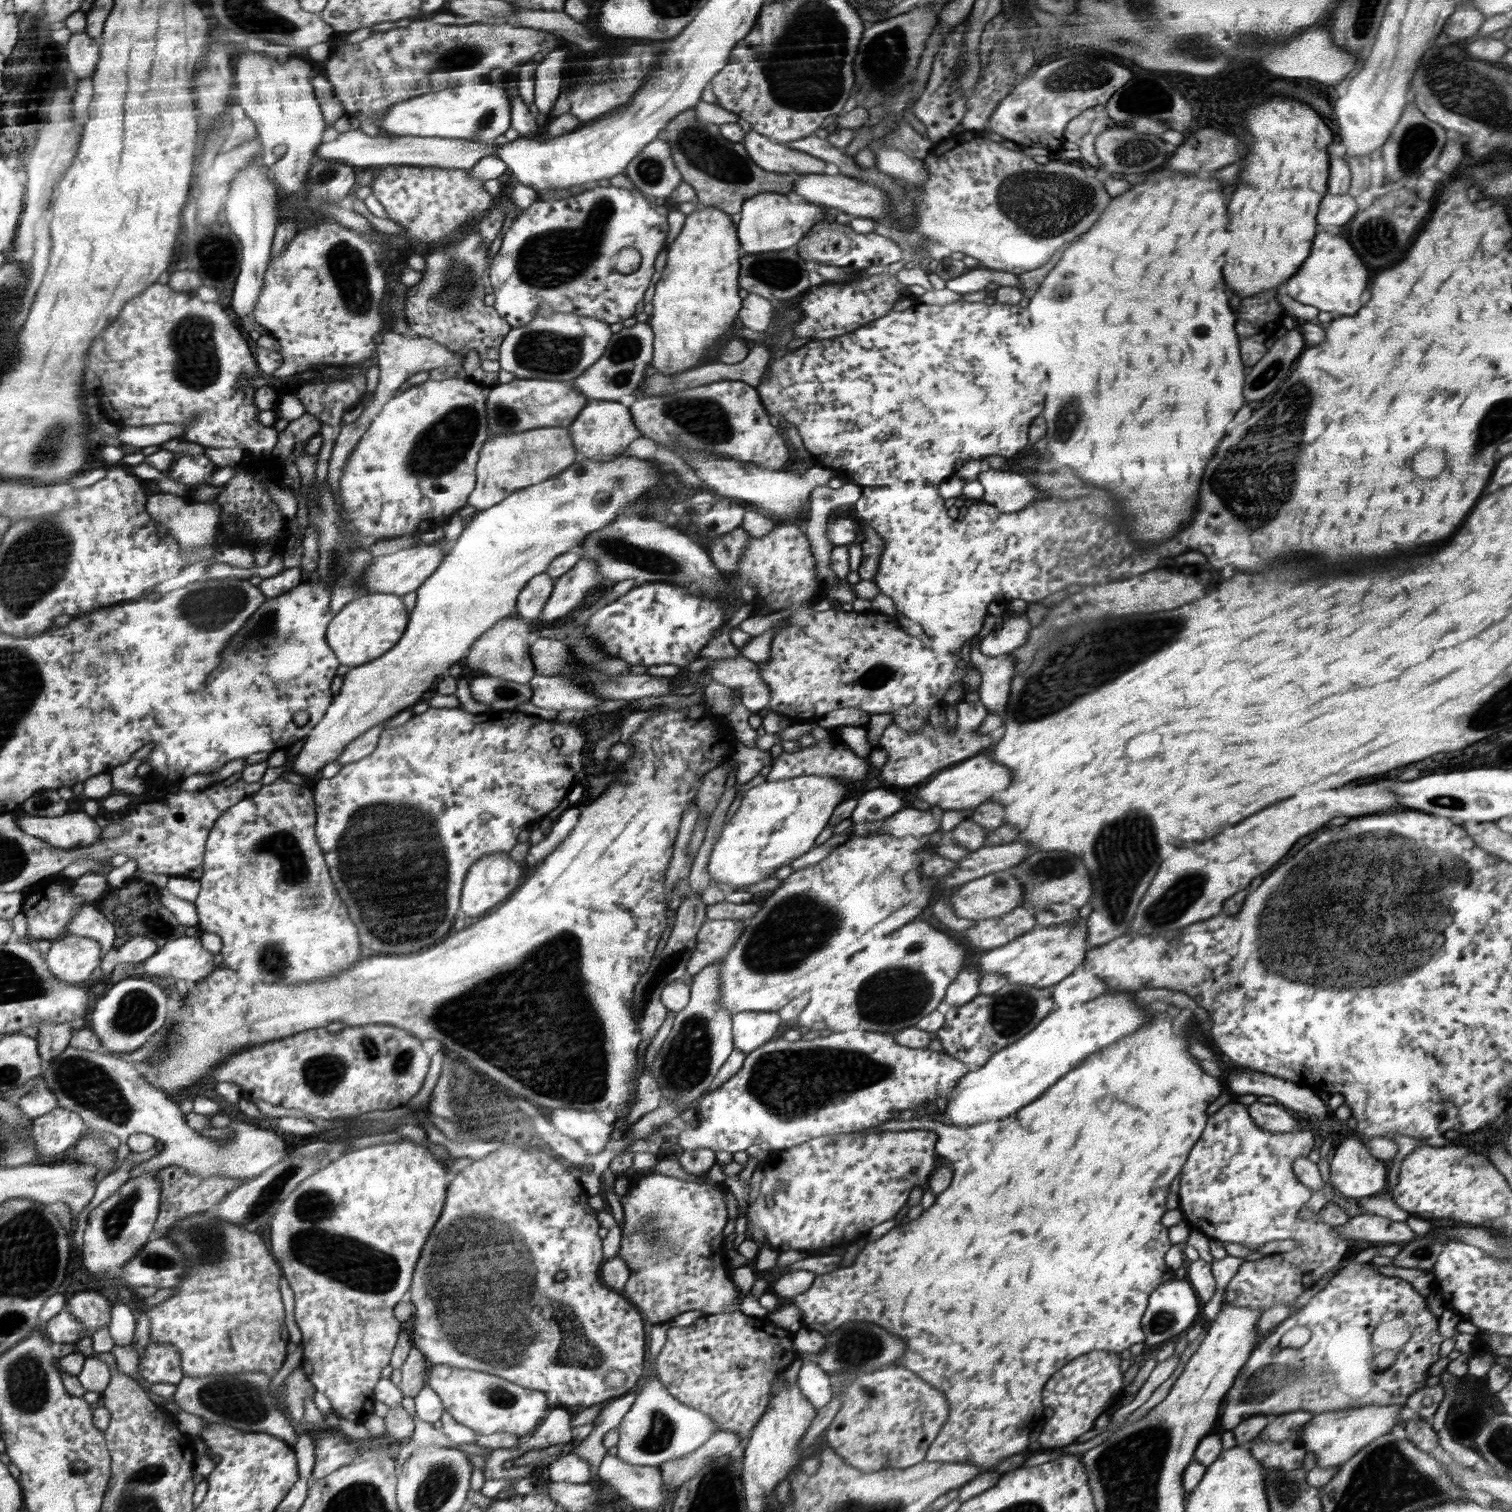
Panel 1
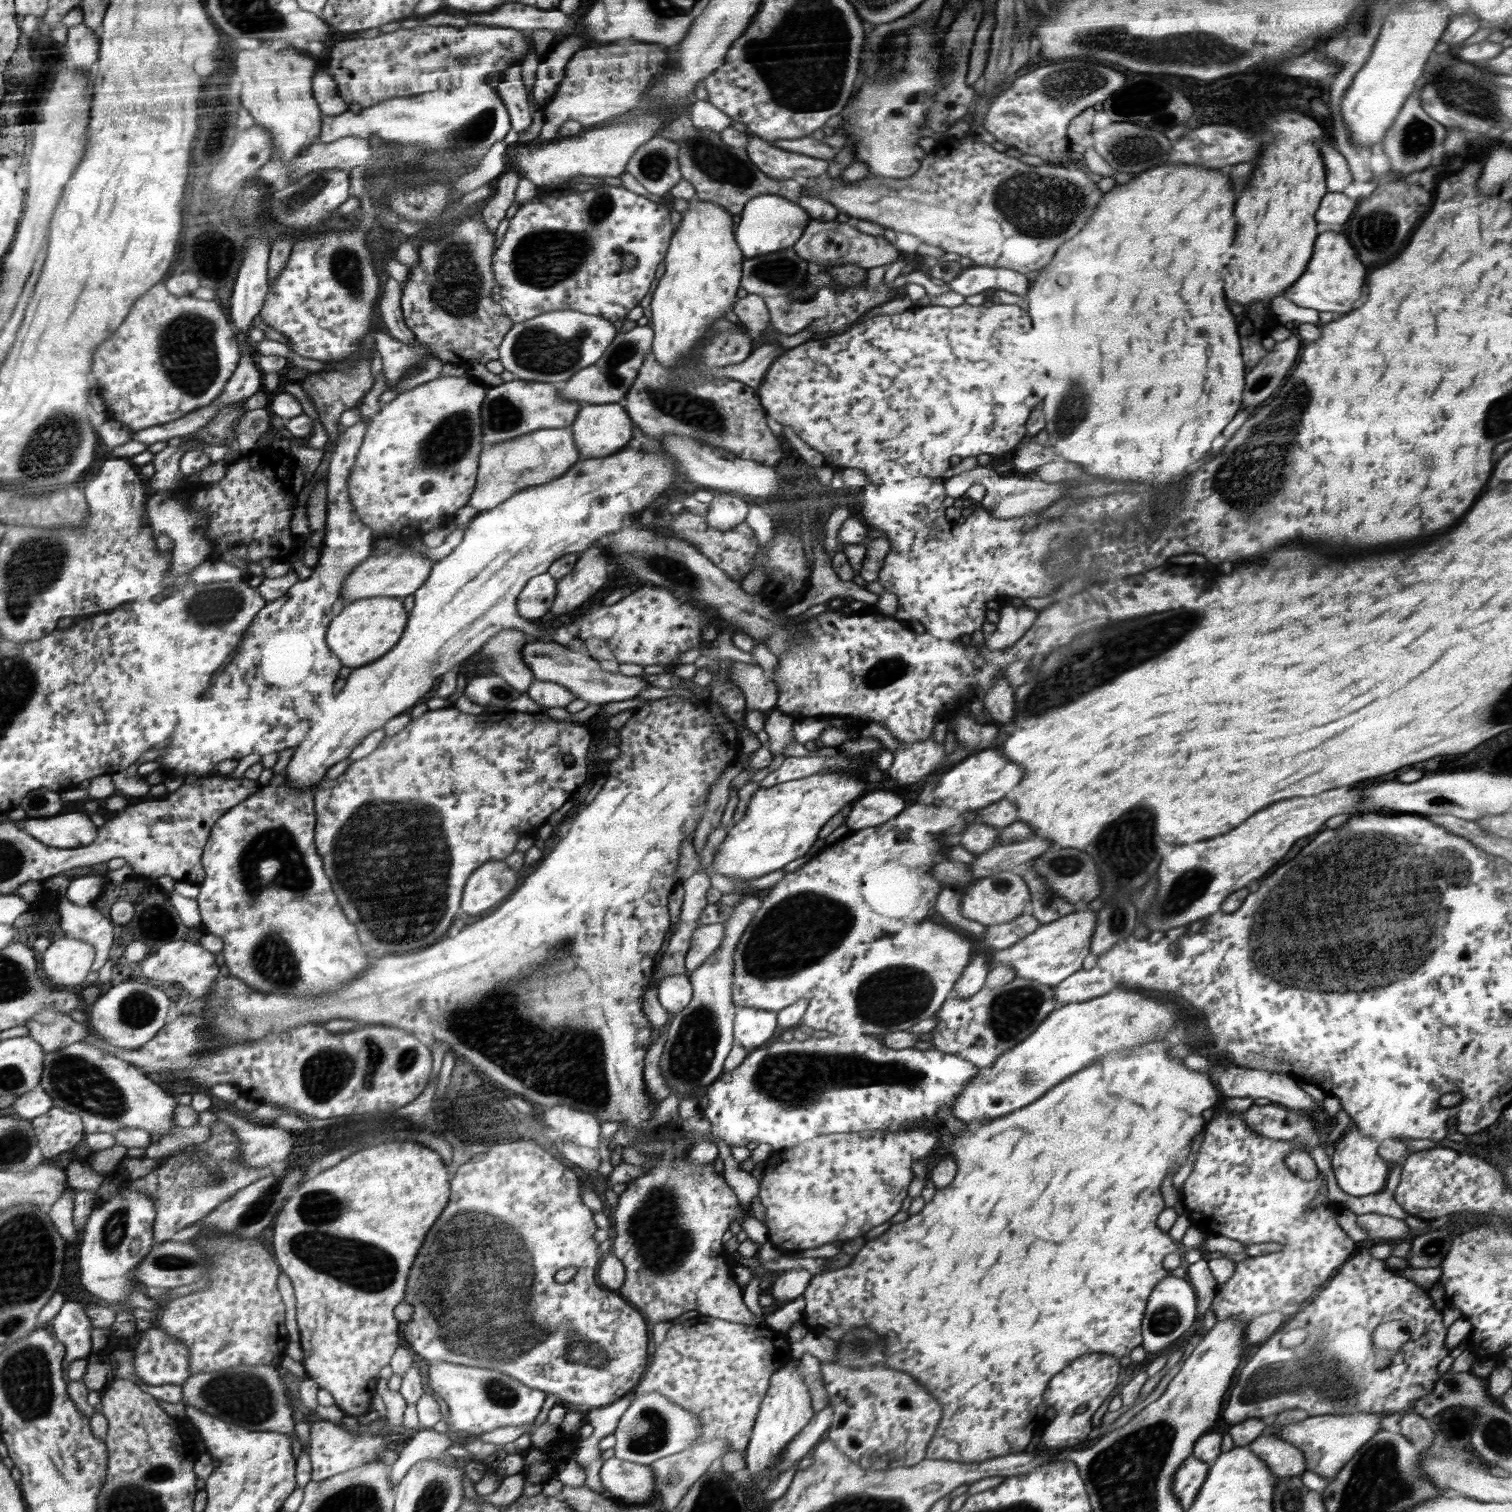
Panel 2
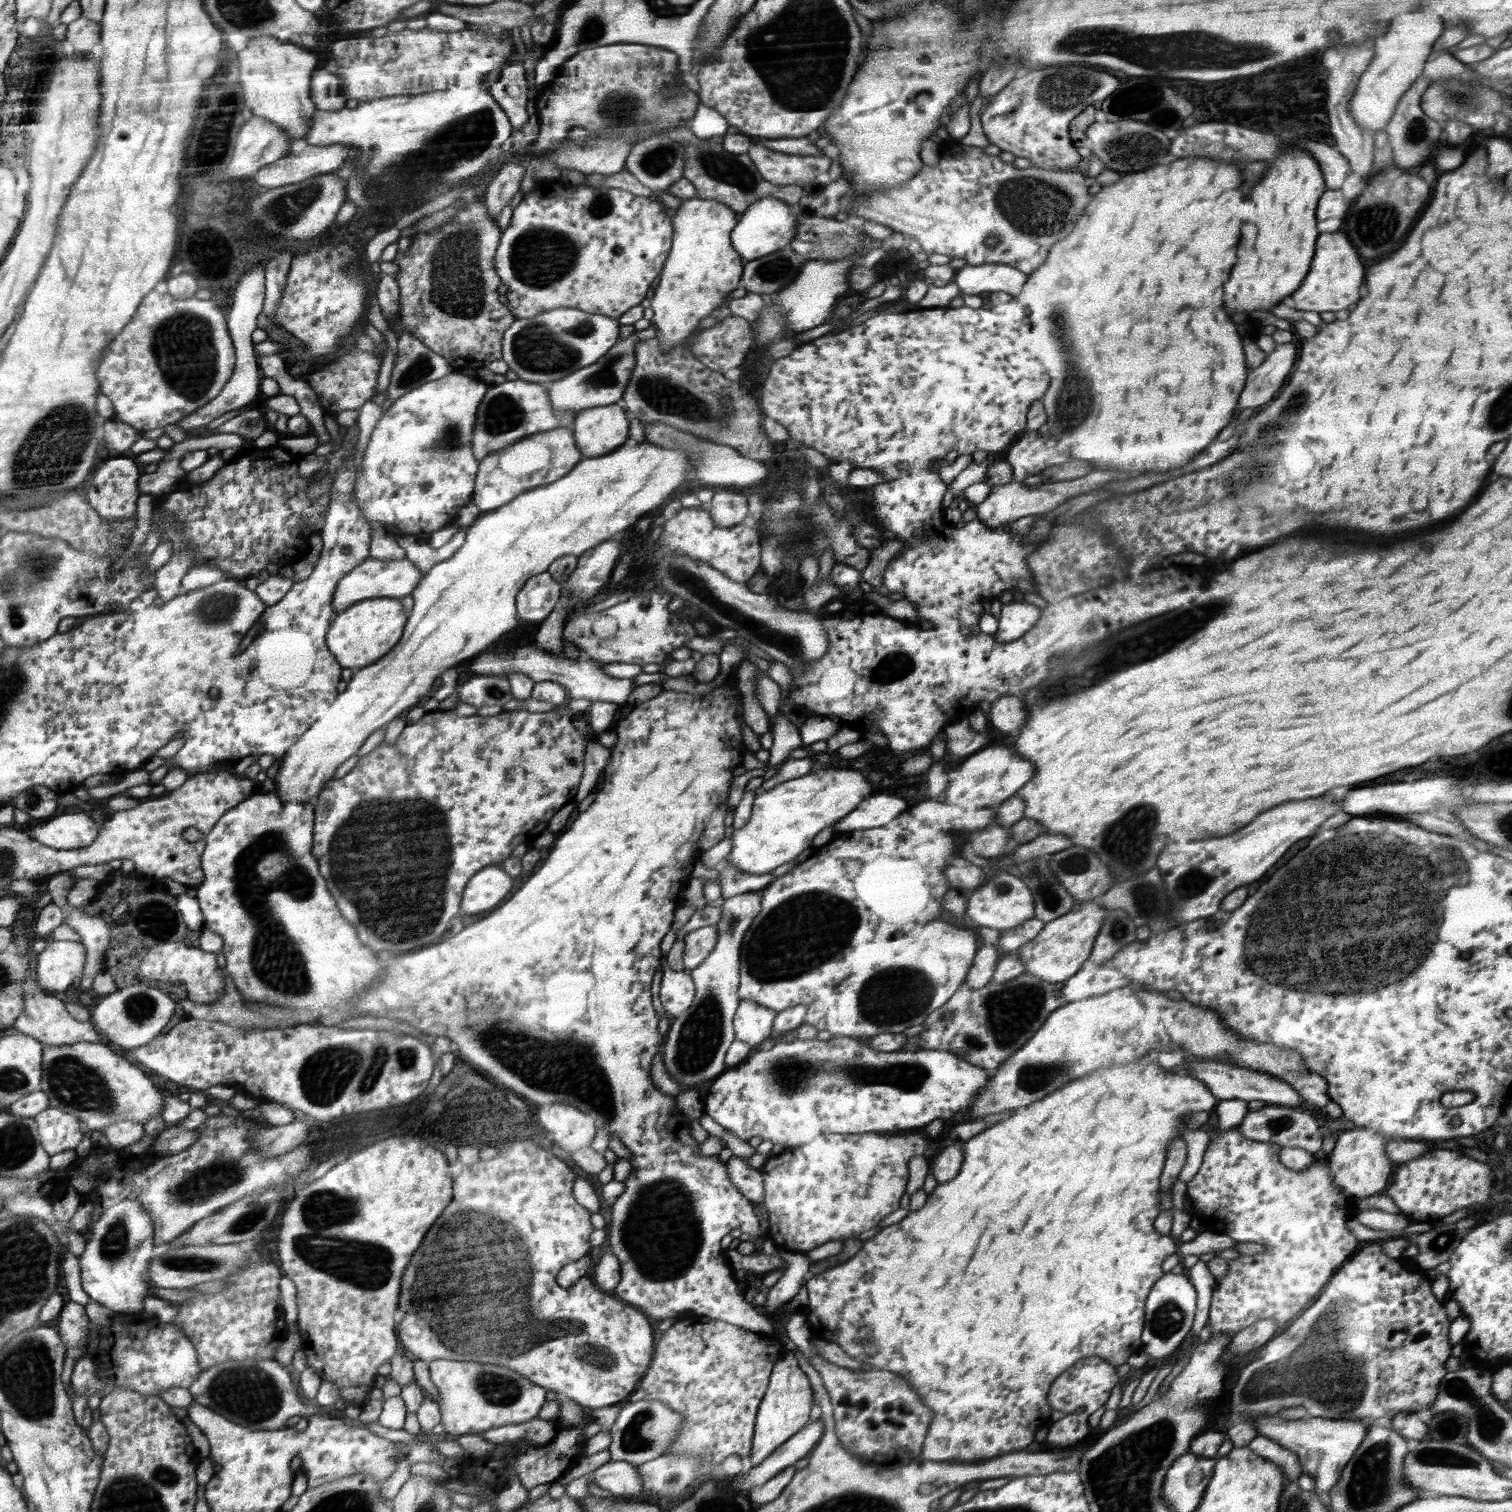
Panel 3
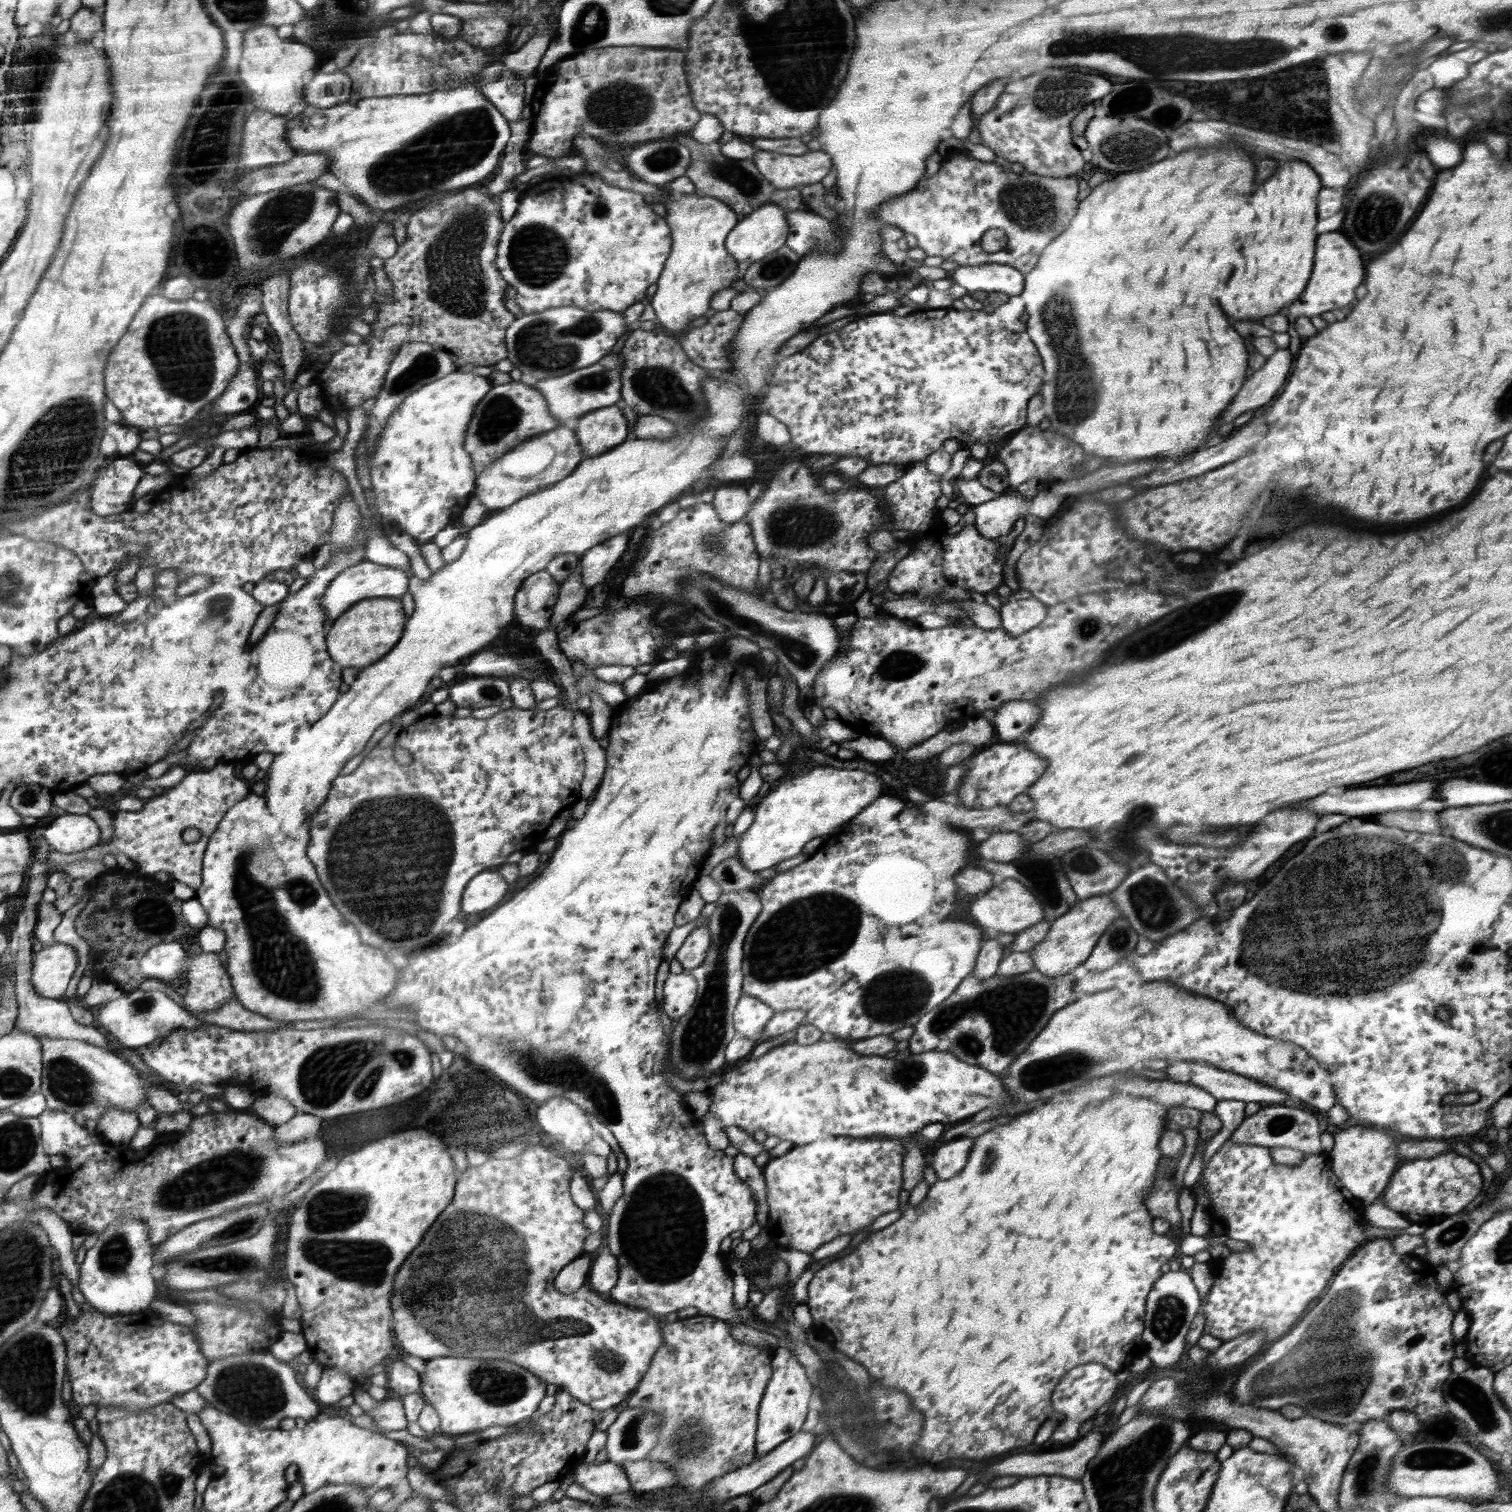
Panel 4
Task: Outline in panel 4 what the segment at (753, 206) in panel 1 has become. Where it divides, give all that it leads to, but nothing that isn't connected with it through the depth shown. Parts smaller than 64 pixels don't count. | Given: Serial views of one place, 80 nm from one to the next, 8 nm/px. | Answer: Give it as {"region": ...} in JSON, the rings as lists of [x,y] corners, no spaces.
{"region":[[[775,203],[767,204],[741,219],[740,224],[728,234],[726,247],[740,262],[750,264],[750,262],[760,261],[767,254],[782,248],[786,244],[789,234],[788,212]]]}

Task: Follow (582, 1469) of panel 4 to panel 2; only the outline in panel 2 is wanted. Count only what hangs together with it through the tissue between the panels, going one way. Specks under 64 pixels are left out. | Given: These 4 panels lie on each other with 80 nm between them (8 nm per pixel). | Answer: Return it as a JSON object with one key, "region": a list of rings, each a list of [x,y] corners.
{"region":[[[615,1456],[603,1461],[599,1477],[606,1490],[630,1505],[646,1506],[655,1491],[655,1478],[649,1465],[620,1460]]]}

